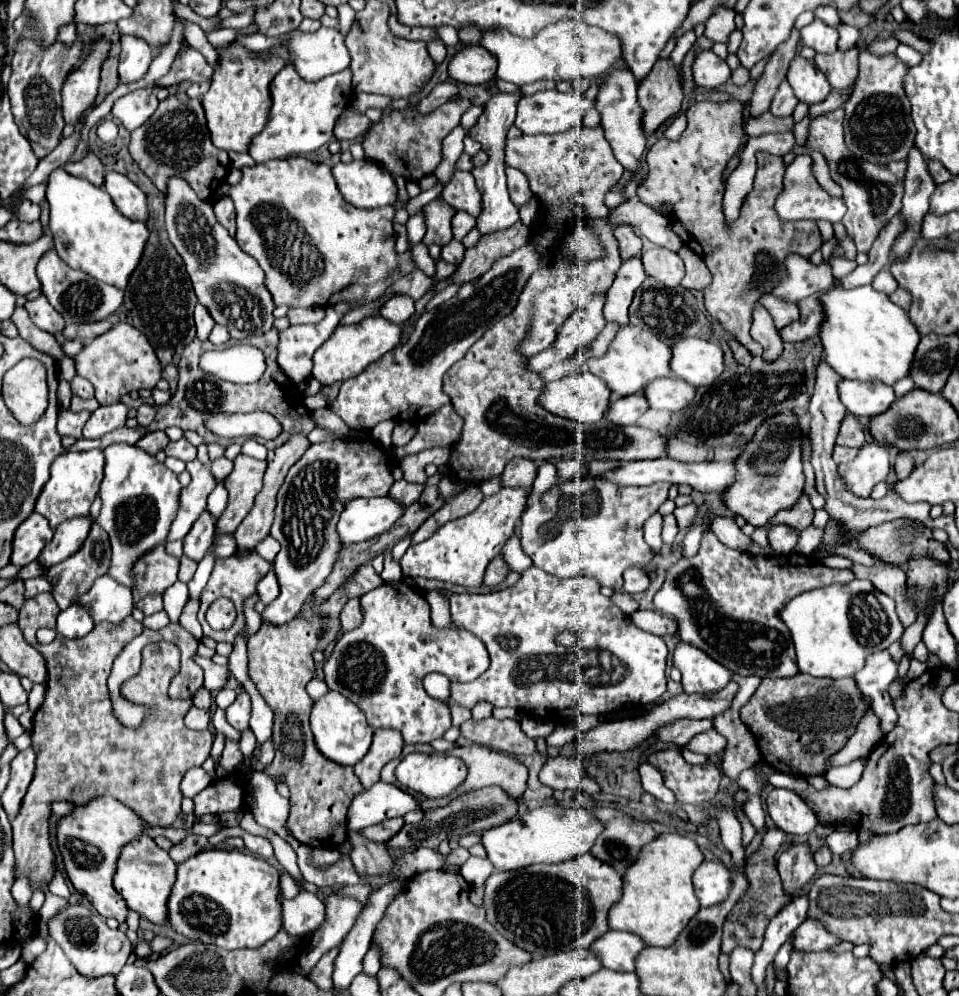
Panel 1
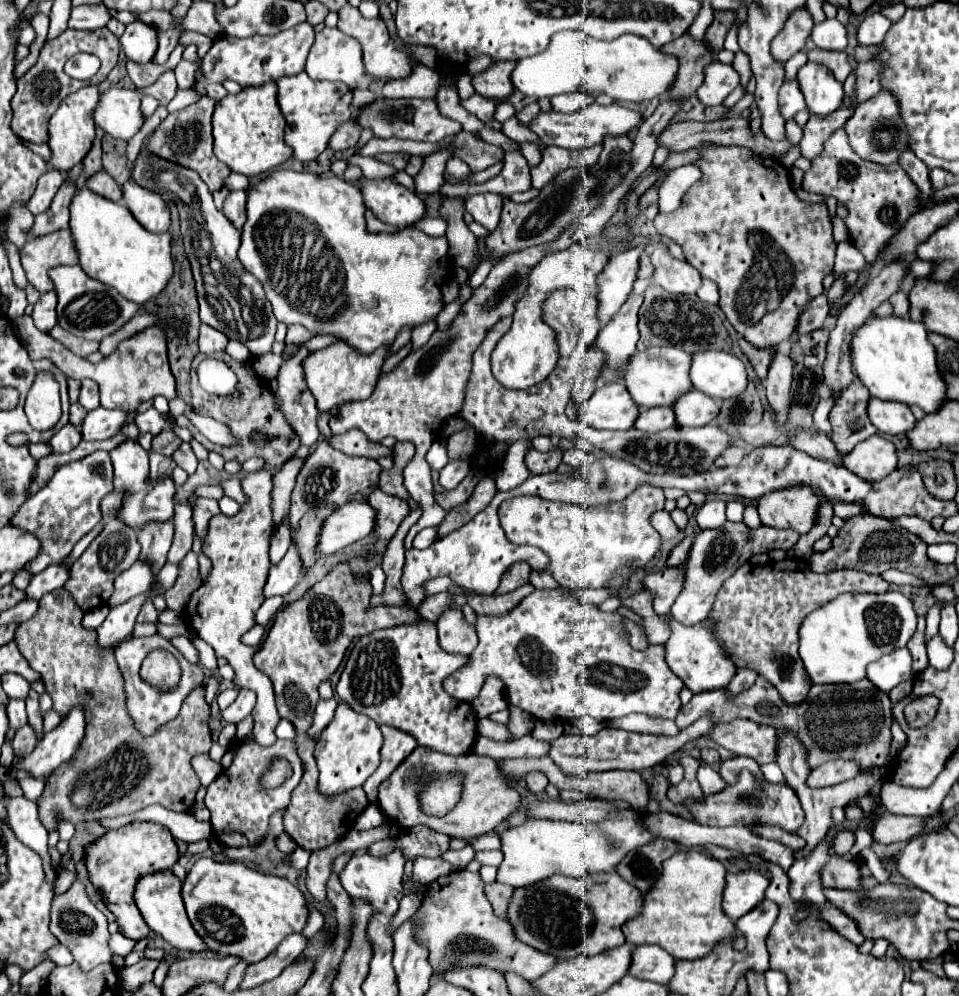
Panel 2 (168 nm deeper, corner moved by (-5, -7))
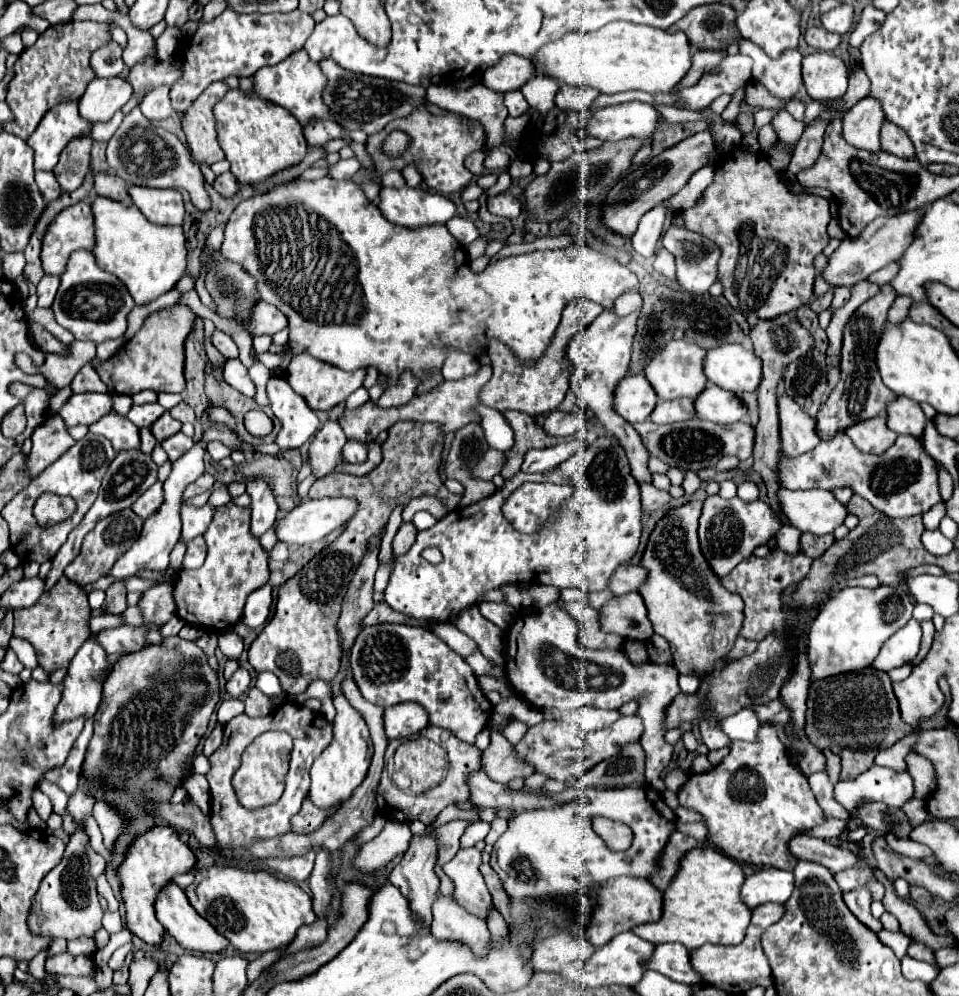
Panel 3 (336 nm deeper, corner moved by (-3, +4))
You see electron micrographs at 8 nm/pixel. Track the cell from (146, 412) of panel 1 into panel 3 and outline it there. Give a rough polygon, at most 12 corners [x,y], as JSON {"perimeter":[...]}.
{"perimeter":[[159,404],[131,406],[127,418],[143,428],[165,412]]}

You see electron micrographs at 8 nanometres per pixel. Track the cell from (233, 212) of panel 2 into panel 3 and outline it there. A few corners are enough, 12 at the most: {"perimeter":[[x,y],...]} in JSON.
{"perimeter":[[231,172],[219,174],[213,188],[221,196],[233,196],[239,188]]}

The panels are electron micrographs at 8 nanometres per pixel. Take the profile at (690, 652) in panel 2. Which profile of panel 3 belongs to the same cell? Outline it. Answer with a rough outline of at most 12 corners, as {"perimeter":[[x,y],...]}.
{"perimeter":[[701,500],[667,510],[641,556],[653,630],[681,674],[709,672],[741,596],[701,554]]}

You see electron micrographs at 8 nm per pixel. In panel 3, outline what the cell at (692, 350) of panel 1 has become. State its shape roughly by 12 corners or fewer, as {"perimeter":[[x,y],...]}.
{"perimeter":[[721,344],[705,360],[709,380],[729,392],[755,392],[761,358]]}

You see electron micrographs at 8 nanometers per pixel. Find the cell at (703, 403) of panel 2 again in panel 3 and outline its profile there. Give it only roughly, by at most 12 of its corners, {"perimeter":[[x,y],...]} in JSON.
{"perimeter":[[715,384],[695,402],[697,418],[735,424],[747,418],[739,396]]}

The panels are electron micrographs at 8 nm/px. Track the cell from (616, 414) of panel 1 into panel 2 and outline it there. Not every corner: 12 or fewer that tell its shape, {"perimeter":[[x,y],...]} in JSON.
{"perimeter":[[671,407],[639,413],[633,427],[655,433],[675,425]]}

